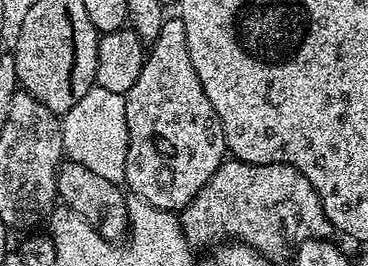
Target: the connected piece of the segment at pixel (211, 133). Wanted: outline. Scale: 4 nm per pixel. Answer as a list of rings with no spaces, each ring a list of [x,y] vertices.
[[[165,18],[162,30],[158,32],[158,37],[147,48],[142,73],[138,73],[138,81],[134,81],[134,85],[124,96],[124,104],[126,105],[126,129],[128,130],[126,173],[124,174],[127,190],[133,195],[144,198],[150,205],[157,206],[158,209],[175,213],[183,211],[184,206],[200,192],[202,185],[206,185],[206,181],[210,181],[210,177],[214,177],[216,170],[225,163],[228,143],[224,140],[224,130],[220,124],[218,113],[214,113],[214,105],[210,105],[210,97],[206,97],[206,89],[202,89],[202,81],[198,81],[198,73],[194,73],[194,64],[190,61],[190,49],[186,46],[186,25],[182,25],[180,18]]]

